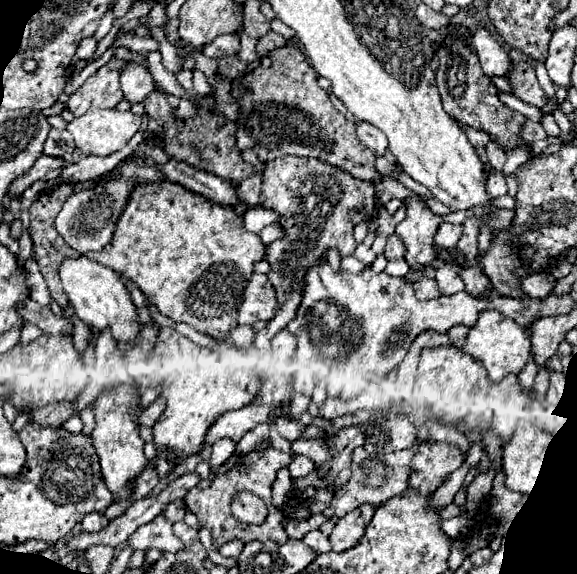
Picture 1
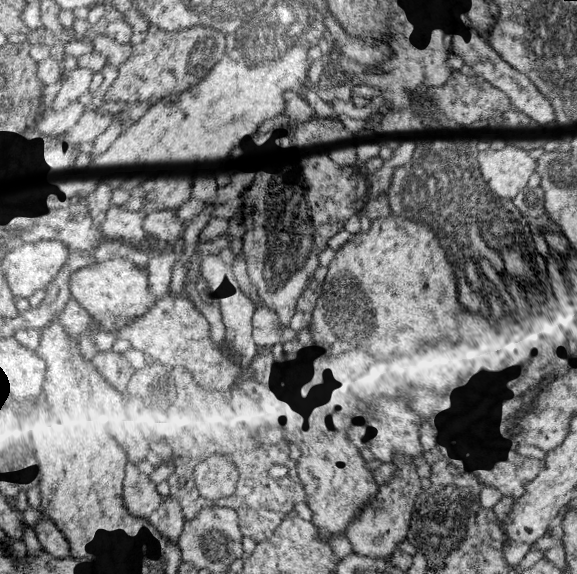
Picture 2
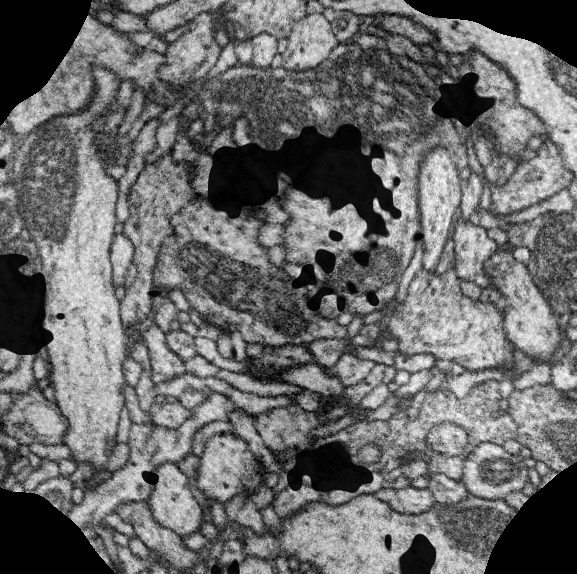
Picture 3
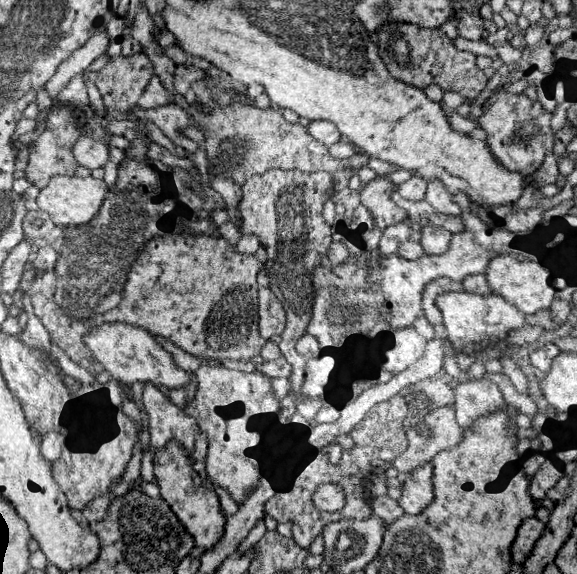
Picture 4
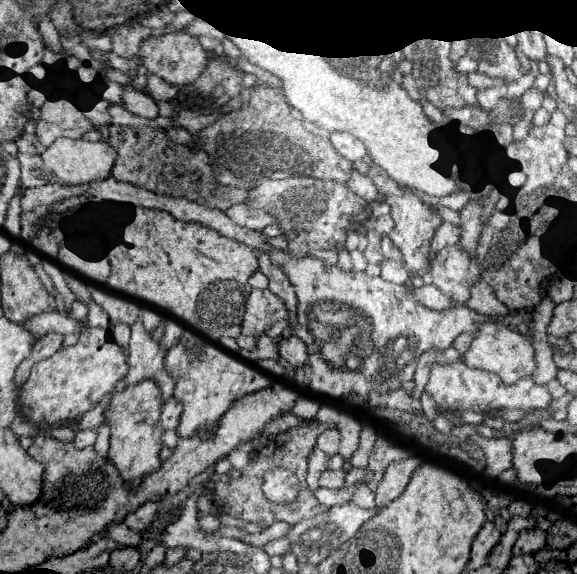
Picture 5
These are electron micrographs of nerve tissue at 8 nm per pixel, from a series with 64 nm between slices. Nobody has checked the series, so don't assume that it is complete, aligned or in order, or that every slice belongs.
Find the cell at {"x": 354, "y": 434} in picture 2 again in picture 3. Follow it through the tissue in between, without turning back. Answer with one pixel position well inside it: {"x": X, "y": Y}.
{"x": 466, "y": 289}

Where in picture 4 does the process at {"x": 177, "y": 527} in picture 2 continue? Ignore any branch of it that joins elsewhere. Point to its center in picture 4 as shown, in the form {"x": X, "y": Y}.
{"x": 385, "y": 508}

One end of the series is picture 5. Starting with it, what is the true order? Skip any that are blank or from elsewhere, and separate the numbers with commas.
5, 1, 4, 3, 2

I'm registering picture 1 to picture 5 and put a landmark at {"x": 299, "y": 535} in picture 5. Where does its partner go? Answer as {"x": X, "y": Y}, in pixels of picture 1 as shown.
{"x": 254, "y": 554}

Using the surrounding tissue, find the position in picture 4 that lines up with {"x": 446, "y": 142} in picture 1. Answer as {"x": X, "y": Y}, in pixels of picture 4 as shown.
{"x": 398, "y": 104}

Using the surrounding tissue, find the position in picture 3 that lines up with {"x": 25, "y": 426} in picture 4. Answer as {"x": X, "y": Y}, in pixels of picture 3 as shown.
{"x": 533, "y": 112}

